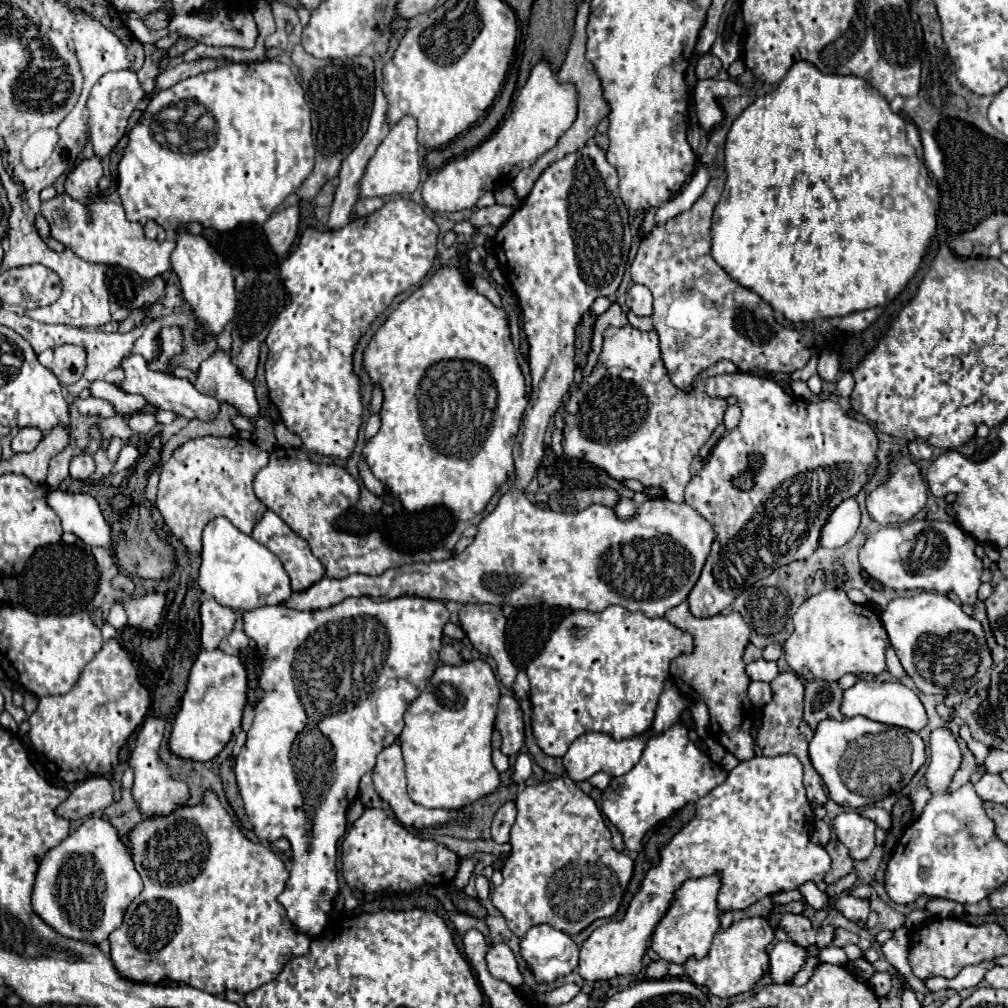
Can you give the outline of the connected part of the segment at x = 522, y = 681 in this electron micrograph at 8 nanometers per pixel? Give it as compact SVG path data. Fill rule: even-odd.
M524 671L518 673L516 683L514 683L514 691L516 691L516 695L518 695L520 699L526 699L526 697L528 697L528 677L526 677Z

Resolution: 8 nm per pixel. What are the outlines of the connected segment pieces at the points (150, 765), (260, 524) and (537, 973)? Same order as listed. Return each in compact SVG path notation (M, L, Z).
M150 715L146 717L140 733L138 733L138 741L136 747L132 751L130 757L130 765L134 767L134 787L132 787L132 795L142 811L142 817L150 817L150 815L168 815L170 811L174 811L176 807L182 807L184 801L188 799L188 787L182 781L174 781L170 771L166 769L166 765L160 763L158 759L158 747L162 743L164 737L164 727L166 727L166 719L164 717L156 717Z
M266 511L254 525L254 531L252 531L252 539L256 539L258 543L262 543L264 547L268 547L284 565L288 577L290 577L290 583L292 583L292 589L294 591L302 591L306 587L310 587L312 583L316 583L318 579L324 577L324 567L322 563L312 555L308 543L296 535L276 513L272 511Z
M534 925L520 939L520 955L536 983L552 983L578 967L578 947L568 933L550 925Z

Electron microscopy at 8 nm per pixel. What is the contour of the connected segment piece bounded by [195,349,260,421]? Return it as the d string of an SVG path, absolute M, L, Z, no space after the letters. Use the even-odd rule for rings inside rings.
M216 349L206 361L202 361L197 375L195 387L199 392L238 407L238 411L250 421L260 415L254 387L244 379L240 367L232 361L230 351Z

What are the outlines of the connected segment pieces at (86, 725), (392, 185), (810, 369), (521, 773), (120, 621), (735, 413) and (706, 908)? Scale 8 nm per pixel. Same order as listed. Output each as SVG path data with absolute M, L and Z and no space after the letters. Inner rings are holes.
M117 639L104 641L96 657L84 667L80 679L70 693L40 699L36 711L30 715L30 741L44 761L46 769L64 783L80 783L90 775L110 775L118 765L118 751L128 741L132 731L144 721L150 709L150 693L140 685L138 671Z
M402 117L390 127L390 133L376 149L374 157L366 165L366 171L358 183L360 197L390 197L414 193L420 185L420 155L418 155L418 125L414 117Z
M810 359L804 369L794 371L794 373L790 375L790 381L808 381L808 379L816 373L816 363L818 363L818 359Z
M520 753L512 765L512 775L510 775L510 781L514 785L522 785L532 773L532 761L530 761L530 755L528 753Z
M118 601L118 603L110 609L108 623L110 623L114 629L124 629L124 627L126 627L128 615L126 615L126 609L124 609L124 603L122 603L122 601Z
M730 405L730 407L726 409L726 415L724 415L724 425L726 425L726 429L728 429L728 431L730 431L730 429L734 429L734 427L738 425L740 415L742 415L742 411L740 411L740 407L738 407L738 405Z
M710 875L704 879L688 879L682 883L682 887L676 891L676 901L662 917L662 921L656 925L652 935L652 949L658 953L662 961L684 965L690 957L702 959L708 953L712 937L720 929L718 923L720 911L716 907L718 889L720 889L718 875Z

